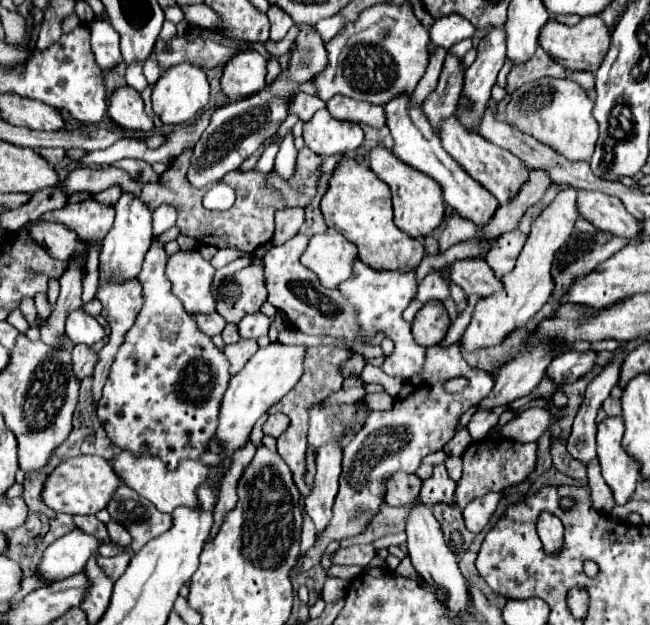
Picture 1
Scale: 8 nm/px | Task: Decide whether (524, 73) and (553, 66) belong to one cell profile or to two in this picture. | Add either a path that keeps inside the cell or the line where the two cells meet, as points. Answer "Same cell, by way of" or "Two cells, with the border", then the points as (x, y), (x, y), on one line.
Same cell, by way of (539, 72)

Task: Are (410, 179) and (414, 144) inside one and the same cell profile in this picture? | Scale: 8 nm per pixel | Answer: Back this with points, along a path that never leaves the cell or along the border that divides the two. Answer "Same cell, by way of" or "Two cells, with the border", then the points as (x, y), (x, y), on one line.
Two cells, with the border (390, 147), (395, 157), (399, 158), (399, 161), (406, 162), (407, 165), (411, 166), (411, 169), (416, 169), (419, 173), (434, 178), (438, 184)

